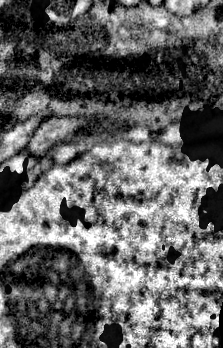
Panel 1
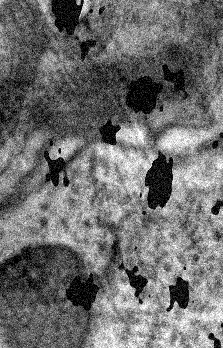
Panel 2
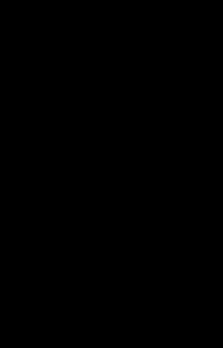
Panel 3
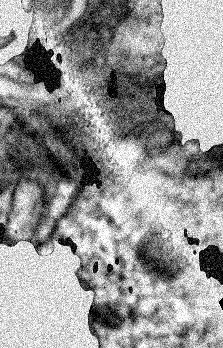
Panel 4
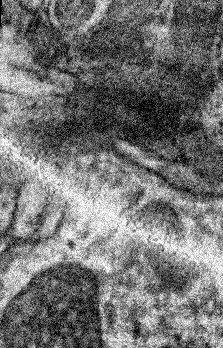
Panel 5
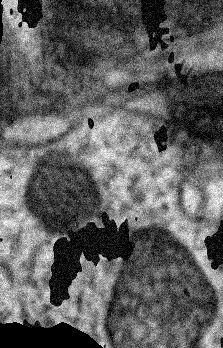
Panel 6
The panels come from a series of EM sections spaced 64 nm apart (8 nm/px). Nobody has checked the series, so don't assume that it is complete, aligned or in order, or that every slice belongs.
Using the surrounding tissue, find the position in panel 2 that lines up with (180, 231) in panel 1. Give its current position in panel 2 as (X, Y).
(179, 231)

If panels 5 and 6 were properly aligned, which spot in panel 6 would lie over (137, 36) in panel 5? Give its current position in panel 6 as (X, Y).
(116, 10)

